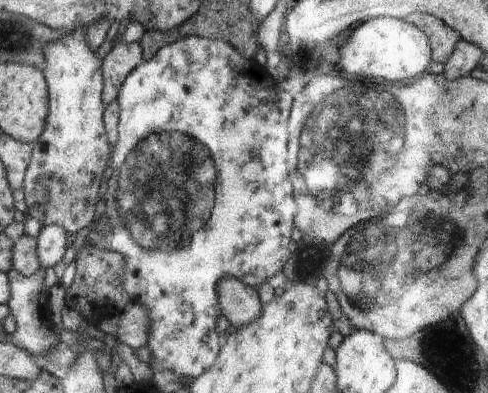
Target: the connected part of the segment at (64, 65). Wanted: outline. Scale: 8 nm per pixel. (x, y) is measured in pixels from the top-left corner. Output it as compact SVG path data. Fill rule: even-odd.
M73 37L47 43L43 59L45 67L41 73L45 75L49 87L49 117L43 135L33 144L32 163L25 177L26 215L37 219L43 226L59 225L68 234L76 234L97 219L102 202L104 171L111 157L112 146L104 125L102 61L84 38L77 41Z

